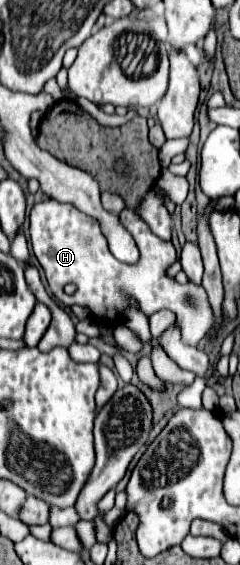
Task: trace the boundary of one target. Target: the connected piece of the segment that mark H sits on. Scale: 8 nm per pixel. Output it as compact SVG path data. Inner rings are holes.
M45 199L31 209L29 215L29 237L33 245L33 253L39 265L45 269L47 283L53 295L63 305L85 305L91 309L97 323L115 327L121 323L123 307L127 305L129 297L139 301L139 307L145 315L157 313L161 309L169 309L177 315L177 325L183 331L183 341L189 345L197 345L207 329L213 325L213 311L207 303L205 289L201 285L179 285L173 277L165 275L169 267L169 255L177 255L171 241L163 241L149 231L149 227L137 217L133 209L123 209L119 215L125 229L133 235L141 259L137 265L123 265L117 261L111 251L105 251L105 237L101 233L99 223L93 217L83 215L69 203L59 203L53 199ZM139 267L153 267L153 269L139 269ZM75 283L77 293L65 295L63 285Z

